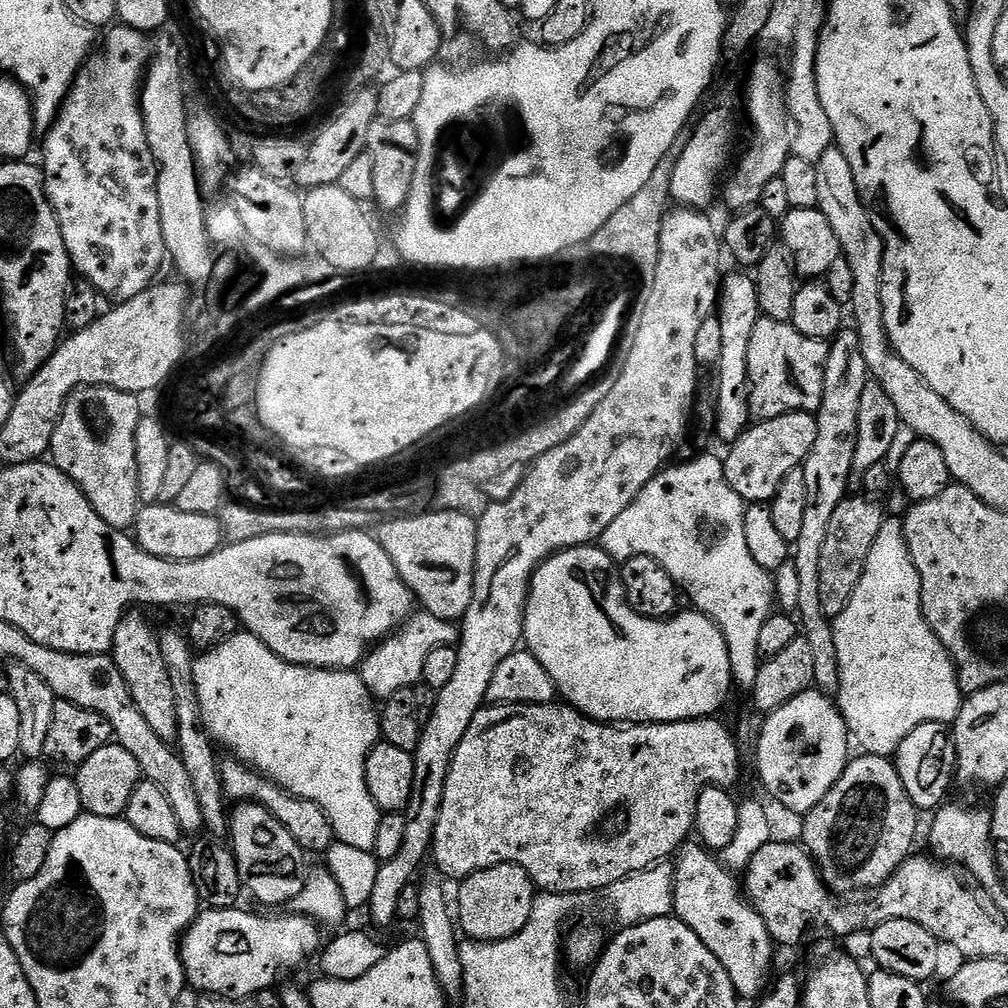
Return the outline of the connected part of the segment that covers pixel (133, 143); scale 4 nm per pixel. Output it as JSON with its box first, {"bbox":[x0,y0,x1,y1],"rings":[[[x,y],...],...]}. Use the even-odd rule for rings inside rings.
{"bbox":[42,26,169,302],"rings":[[[112,26],[103,33],[104,45],[97,47],[95,51],[85,60],[80,68],[80,73],[76,75],[76,81],[72,83],[72,88],[68,92],[64,104],[60,107],[60,112],[56,116],[55,122],[51,128],[47,129],[44,140],[44,164],[42,171],[44,173],[44,193],[58,218],[58,226],[62,230],[62,242],[66,242],[68,256],[72,260],[73,269],[83,279],[91,282],[103,296],[108,297],[113,302],[123,302],[142,294],[147,288],[152,287],[156,276],[163,266],[164,260],[169,259],[166,250],[166,242],[162,234],[162,218],[158,210],[158,186],[156,185],[156,159],[148,145],[148,135],[144,125],[144,115],[140,109],[140,89],[144,87],[144,77],[148,71],[150,63],[150,40],[147,35],[133,28],[123,26]]]}

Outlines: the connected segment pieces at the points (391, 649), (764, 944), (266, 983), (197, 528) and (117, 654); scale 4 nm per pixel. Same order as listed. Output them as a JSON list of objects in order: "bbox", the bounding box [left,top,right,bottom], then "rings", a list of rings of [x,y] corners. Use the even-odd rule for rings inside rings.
[{"bbox":[358,610,460,702],"rings":[[[420,610],[408,617],[390,636],[384,637],[360,661],[358,671],[366,690],[380,702],[389,700],[407,688],[415,689],[422,681],[422,666],[426,658],[442,646],[453,646],[460,639],[459,627],[451,620],[434,618],[434,614]]]},{"bbox":[672,842,774,1002],"rings":[[[696,842],[685,843],[684,847],[680,849],[674,860],[676,877],[672,891],[674,915],[677,920],[690,926],[690,930],[694,930],[694,934],[698,934],[698,938],[702,938],[702,942],[706,942],[706,950],[710,950],[710,954],[714,954],[714,958],[718,958],[718,962],[722,962],[722,970],[726,970],[726,974],[730,974],[730,982],[734,986],[737,997],[744,999],[745,996],[749,1002],[752,1002],[765,995],[766,989],[773,979],[772,948],[774,949],[774,941],[766,930],[764,919],[748,903],[737,877],[735,880],[715,859],[719,860],[709,849]]]},{"bbox":[180,906,322,1002],"rings":[[[237,906],[235,908],[214,908],[211,910],[204,910],[196,917],[196,921],[185,930],[180,941],[180,957],[182,958],[182,966],[184,967],[184,978],[189,989],[195,990],[201,994],[210,996],[229,996],[232,1000],[239,1000],[241,1002],[247,1001],[246,998],[255,997],[258,992],[267,992],[273,987],[272,984],[276,980],[276,975],[279,972],[288,972],[291,968],[296,968],[303,962],[307,956],[315,957],[321,951],[322,939],[316,931],[317,925],[309,920],[303,914],[291,914],[292,916],[276,916],[271,920],[268,916],[255,916],[252,912],[243,912],[243,907]]]},{"bbox":[134,504,225,560],"rings":[[[145,504],[136,515],[134,539],[146,554],[163,560],[201,560],[214,554],[225,543],[224,531],[216,516],[186,514],[170,504]]]},{"bbox":[110,610,178,742],"rings":[[[129,610],[124,613],[118,622],[118,630],[114,630],[110,655],[118,670],[122,670],[130,698],[134,698],[134,706],[138,706],[142,718],[146,718],[150,730],[154,730],[158,738],[172,742],[178,734],[178,710],[174,706],[170,673],[166,670],[166,658],[162,658],[157,629],[152,629],[151,622],[140,612],[143,611]]]}]

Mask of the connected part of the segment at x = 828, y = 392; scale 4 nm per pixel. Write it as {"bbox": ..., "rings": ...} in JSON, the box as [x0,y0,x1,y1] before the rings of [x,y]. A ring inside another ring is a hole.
{"bbox":[794,326,870,694],"rings":[[[845,326],[831,341],[826,358],[826,374],[822,390],[822,406],[815,412],[818,422],[818,438],[814,438],[814,450],[804,459],[803,470],[806,478],[806,519],[802,531],[794,545],[794,564],[796,560],[796,608],[800,611],[798,624],[806,642],[814,654],[814,685],[825,694],[836,694],[840,690],[840,671],[838,670],[838,649],[834,646],[834,630],[832,620],[822,610],[822,590],[820,589],[819,564],[822,562],[822,546],[826,543],[826,530],[830,530],[830,518],[834,510],[849,495],[848,483],[854,479],[854,452],[858,445],[859,407],[862,401],[862,390],[870,381],[870,373],[866,366],[866,358],[862,358],[862,346],[858,342],[855,327]]]}

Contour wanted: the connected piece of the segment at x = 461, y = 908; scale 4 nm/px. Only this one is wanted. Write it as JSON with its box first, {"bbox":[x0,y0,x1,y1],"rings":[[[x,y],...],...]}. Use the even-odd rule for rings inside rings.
{"bbox":[454,864,538,944],"rings":[[[499,864],[486,870],[478,870],[474,874],[463,877],[459,881],[460,893],[454,896],[454,916],[458,928],[464,932],[469,941],[485,944],[486,942],[502,942],[514,938],[526,922],[530,922],[530,910],[534,910],[534,898],[538,889],[533,884],[530,874],[522,870],[522,866]]]}

